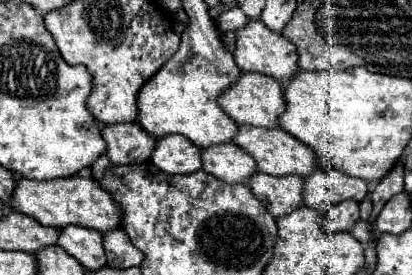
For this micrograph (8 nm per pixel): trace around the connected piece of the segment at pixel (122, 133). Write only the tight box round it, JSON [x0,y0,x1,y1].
[103,123,157,165]

